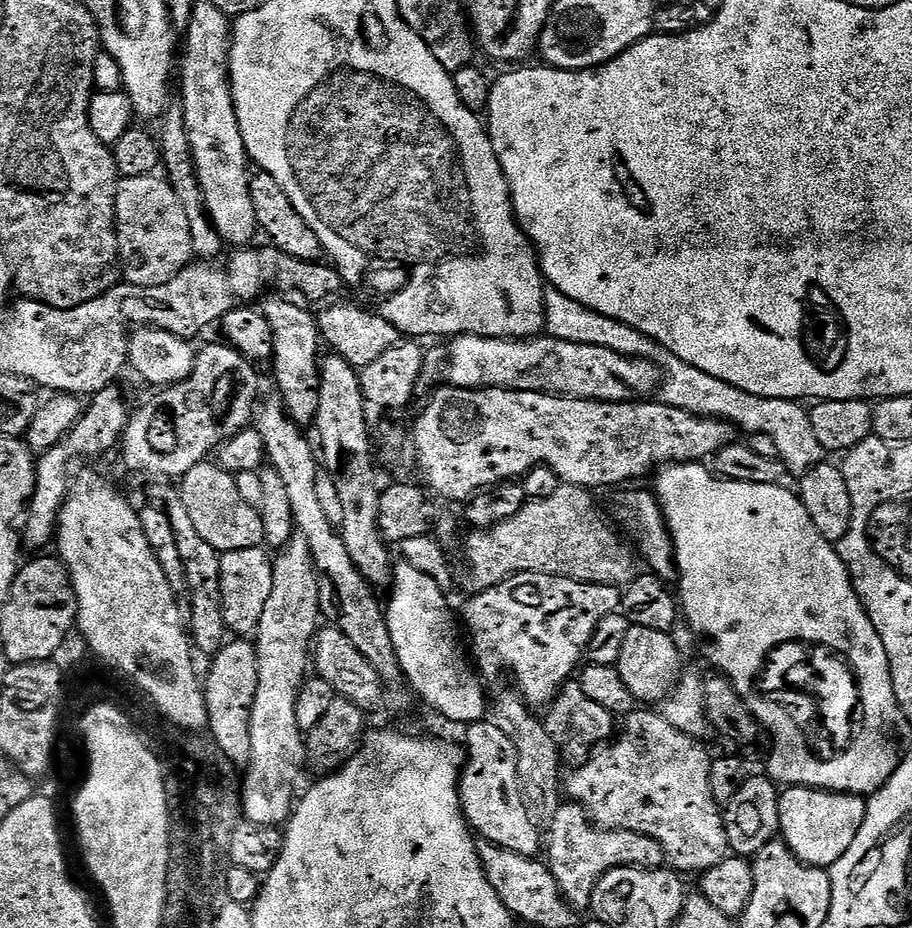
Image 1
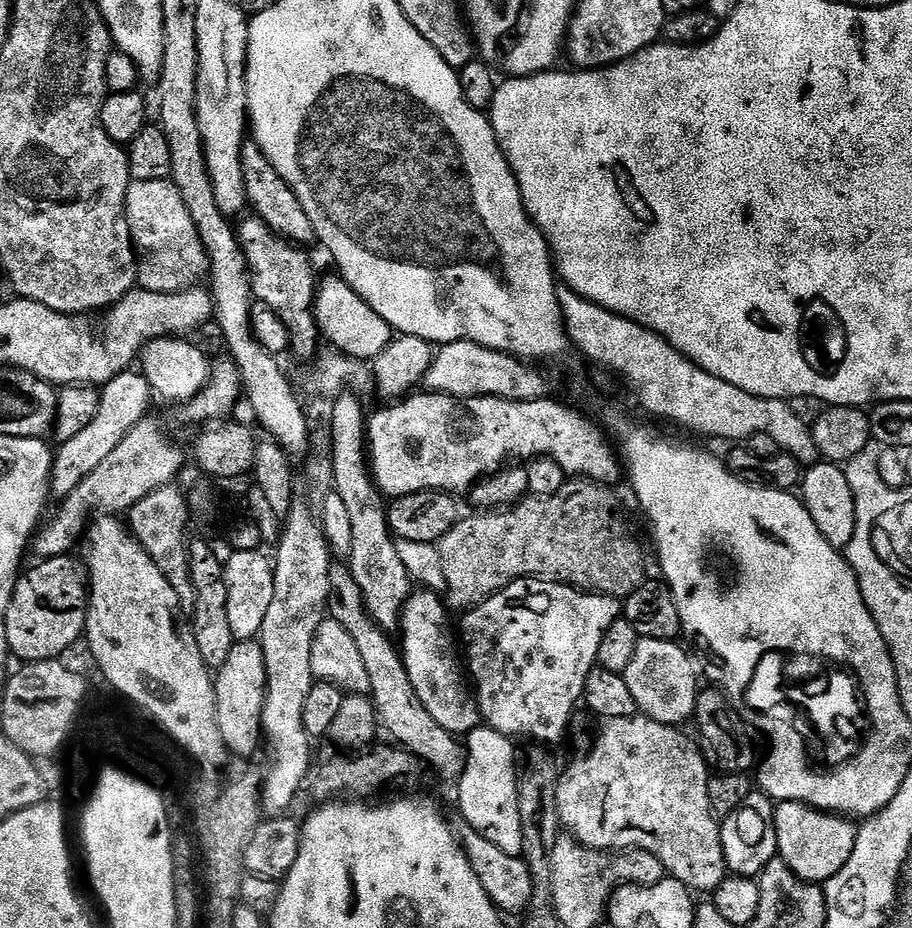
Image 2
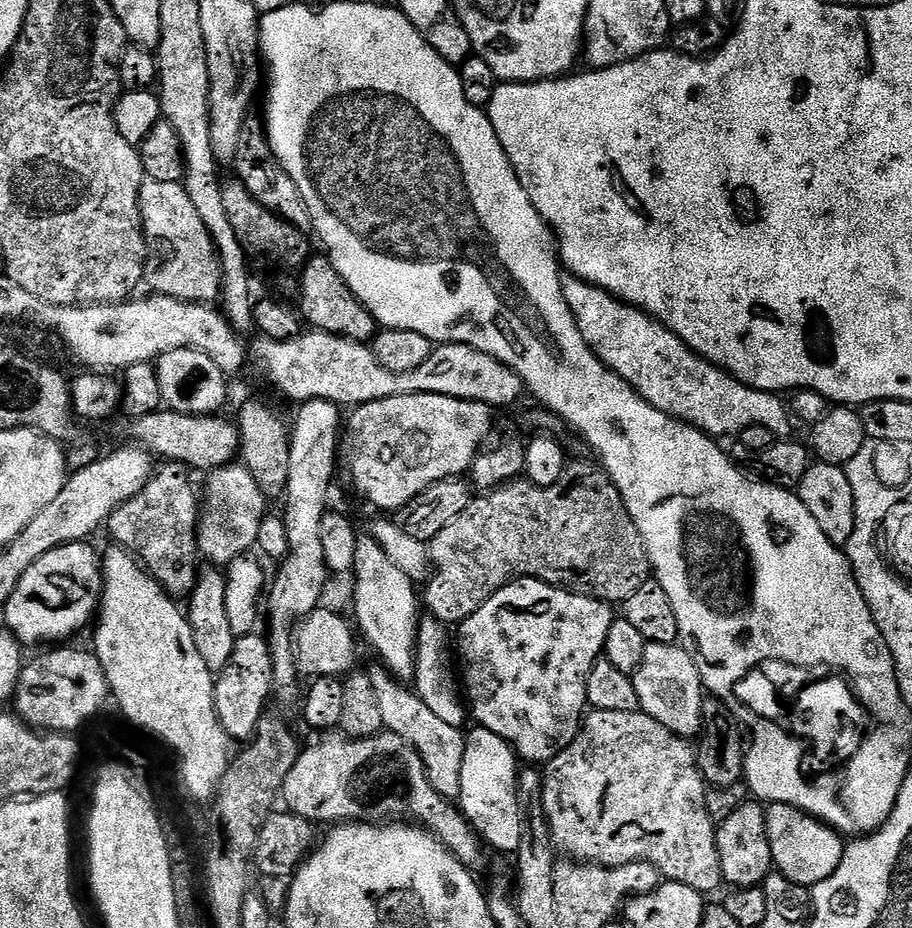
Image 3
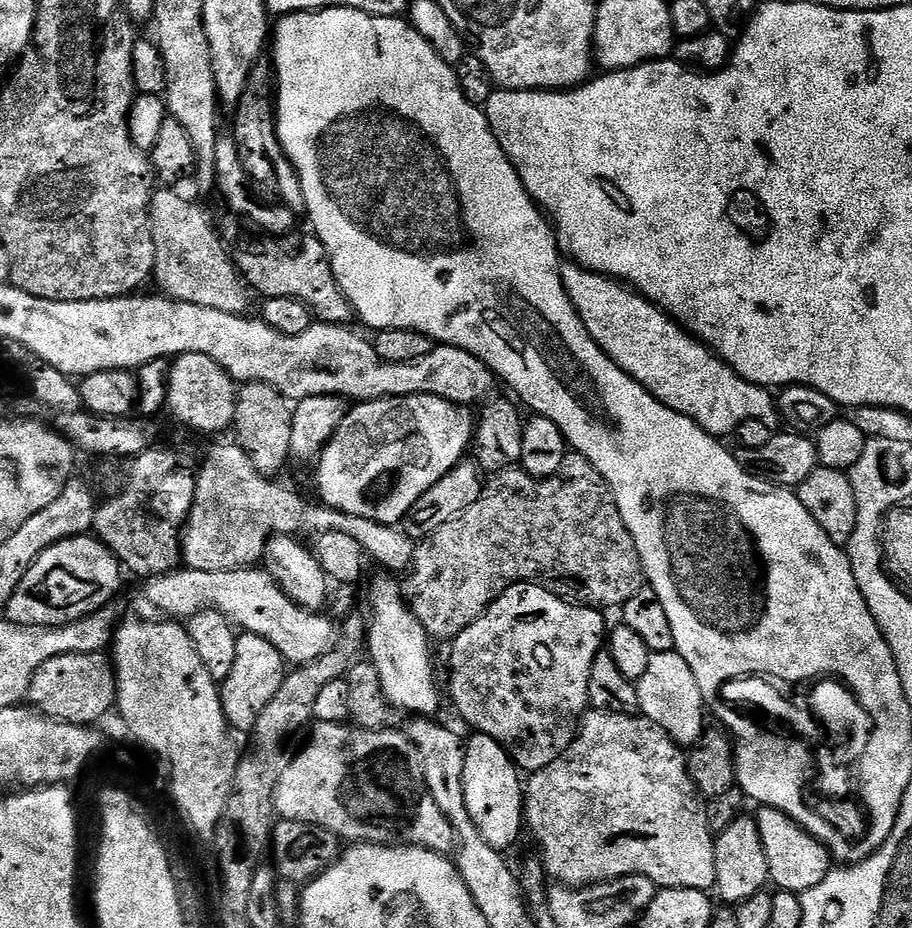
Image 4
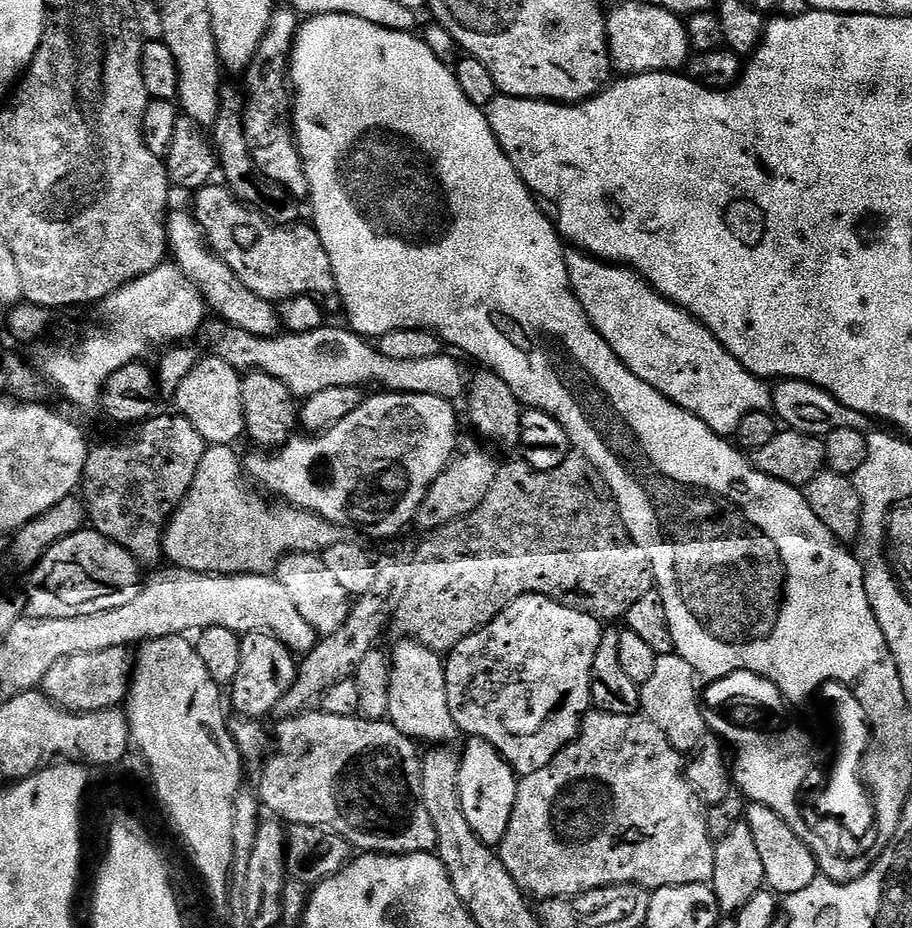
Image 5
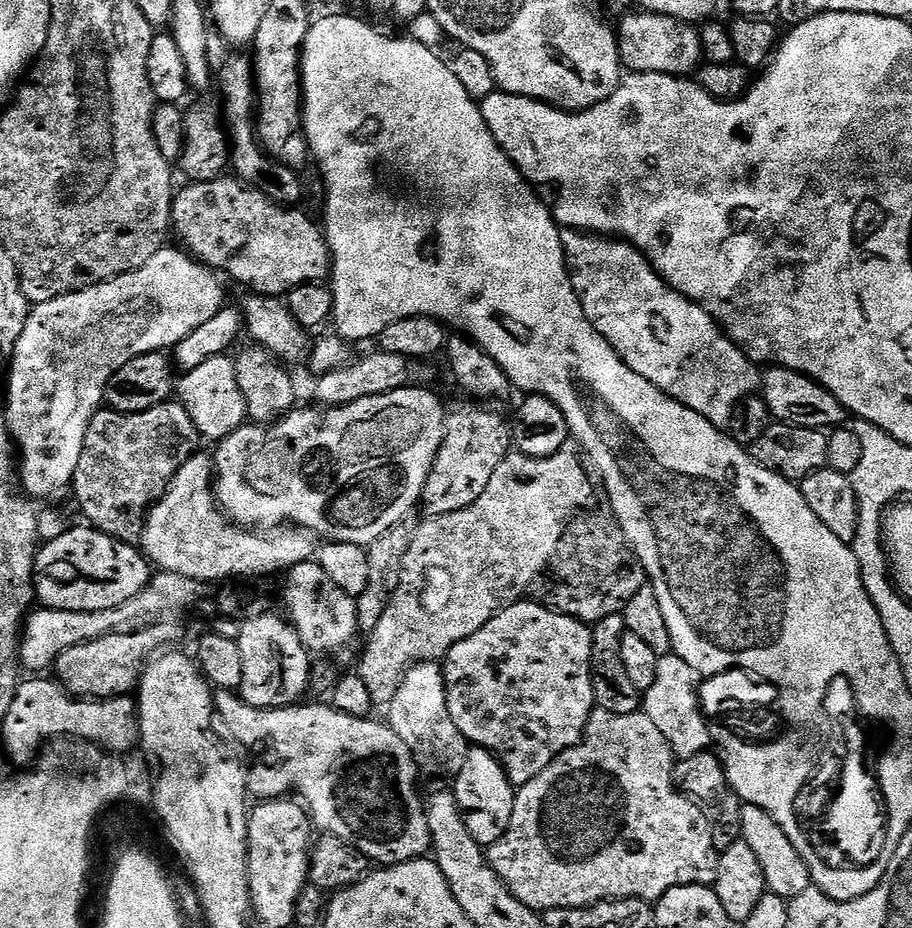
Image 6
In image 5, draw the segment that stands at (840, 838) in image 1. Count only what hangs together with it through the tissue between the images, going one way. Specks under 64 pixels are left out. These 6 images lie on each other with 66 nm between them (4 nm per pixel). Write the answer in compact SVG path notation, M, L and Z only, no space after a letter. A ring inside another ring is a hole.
M749 803L746 808L746 823L754 834L754 842L758 845L758 854L762 857L764 883L771 891L786 898L798 890L806 890L806 886L817 883L818 865L816 856L794 830L772 808L764 804Z

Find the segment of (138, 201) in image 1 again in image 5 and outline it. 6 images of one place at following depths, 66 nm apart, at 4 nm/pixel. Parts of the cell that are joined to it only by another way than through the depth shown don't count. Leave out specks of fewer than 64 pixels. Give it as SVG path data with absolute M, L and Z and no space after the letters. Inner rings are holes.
M169 211L166 217L166 229L171 263L175 264L176 269L199 290L207 307L211 311L213 308L220 315L217 317L221 321L259 336L274 336L281 331L277 305L271 300L258 298L254 290L242 286L238 274L234 274L234 270L230 270L230 266L226 266L226 262L222 262L222 258L218 258L209 248L204 238L204 231L201 230L191 211Z

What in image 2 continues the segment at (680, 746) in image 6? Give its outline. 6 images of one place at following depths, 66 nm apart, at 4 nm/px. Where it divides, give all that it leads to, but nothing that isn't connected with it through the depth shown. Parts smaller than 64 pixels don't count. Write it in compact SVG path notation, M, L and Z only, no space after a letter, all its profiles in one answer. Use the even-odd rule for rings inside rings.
M641 636L634 646L634 656L623 672L630 694L634 694L637 709L651 720L663 724L683 725L683 720L691 721L696 715L696 668L688 657L687 647L679 648L676 640L659 640Z

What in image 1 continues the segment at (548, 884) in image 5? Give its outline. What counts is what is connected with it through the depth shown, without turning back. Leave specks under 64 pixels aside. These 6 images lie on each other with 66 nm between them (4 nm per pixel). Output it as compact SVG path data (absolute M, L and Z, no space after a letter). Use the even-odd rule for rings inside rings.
M637 710L628 713L623 721L624 733L613 739L607 746L601 747L599 750L593 751L588 757L588 761L579 765L575 769L576 772L572 777L566 780L566 796L569 801L580 804L588 811L588 815L593 824L601 830L619 830L621 832L637 832L638 834L646 834L650 838L654 838L662 846L665 861L677 873L696 872L695 874L703 874L709 872L714 866L718 866L724 860L729 859L730 849L728 847L728 839L726 838L726 830L724 829L724 814L721 805L716 803L714 794L710 794L710 766L713 757L708 756L708 752L703 748L701 741L695 736L686 734L682 730L678 730L674 726L670 726L670 722L666 722L666 718L656 710Z

